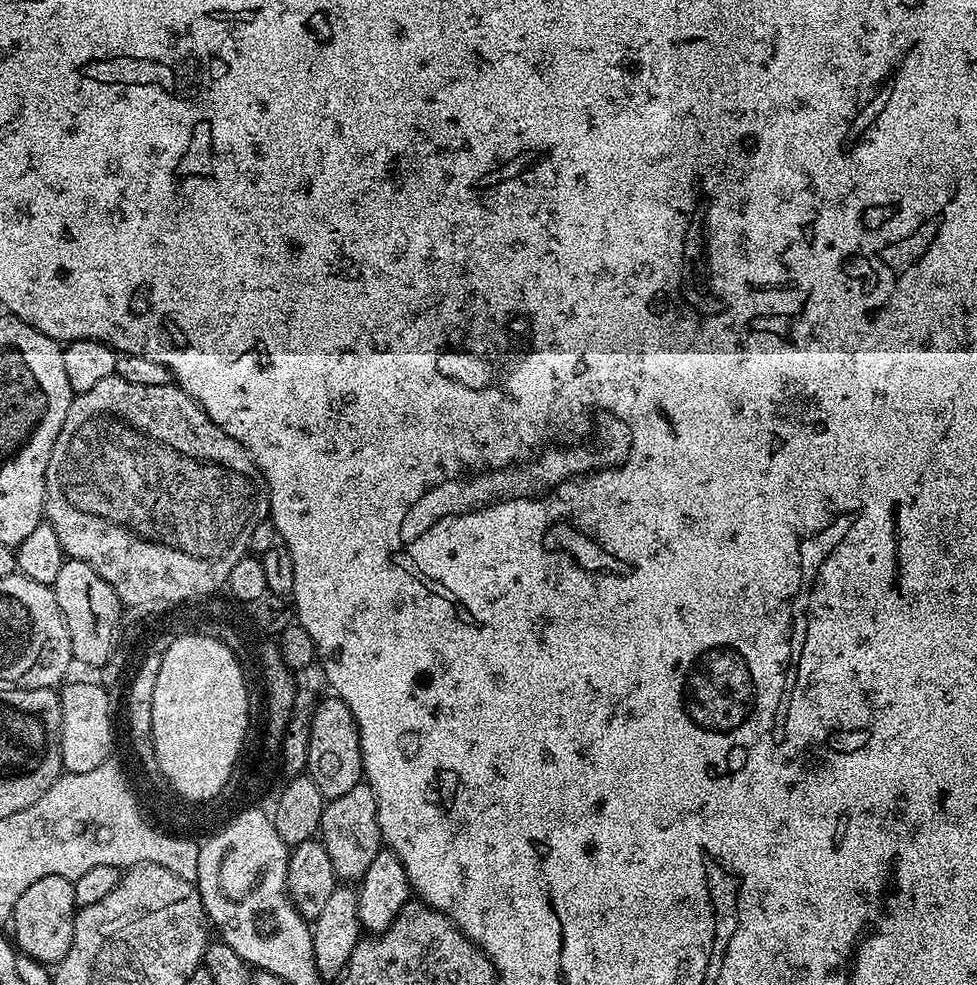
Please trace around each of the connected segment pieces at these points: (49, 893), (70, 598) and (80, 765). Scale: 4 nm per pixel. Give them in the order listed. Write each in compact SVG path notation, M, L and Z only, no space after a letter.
M61 876L38 878L38 882L28 887L22 898L18 898L12 911L11 935L14 937L17 949L40 964L49 964L49 966L59 964L62 958L66 958L66 950L70 950L74 942L77 911L73 881Z
M65 559L62 570L58 570L58 578L54 585L58 598L58 610L62 610L62 618L66 622L66 630L70 634L73 661L86 664L94 670L97 661L104 660L117 639L116 623L120 620L122 601L118 598L117 589L112 586L109 577L98 574L94 566L81 560Z
M76 680L73 684L67 684L59 689L62 710L60 757L64 763L64 772L86 774L86 770L102 766L102 762L106 762L113 755L114 742L109 737L108 731L109 705L105 704L105 694L96 682L87 684L84 680Z

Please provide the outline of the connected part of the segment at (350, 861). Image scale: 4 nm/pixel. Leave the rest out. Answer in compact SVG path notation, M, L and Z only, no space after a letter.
M361 782L354 786L354 790L325 803L318 839L326 846L326 854L330 854L330 863L334 866L337 881L359 882L364 877L374 854L378 854L382 847L378 802L368 783Z

